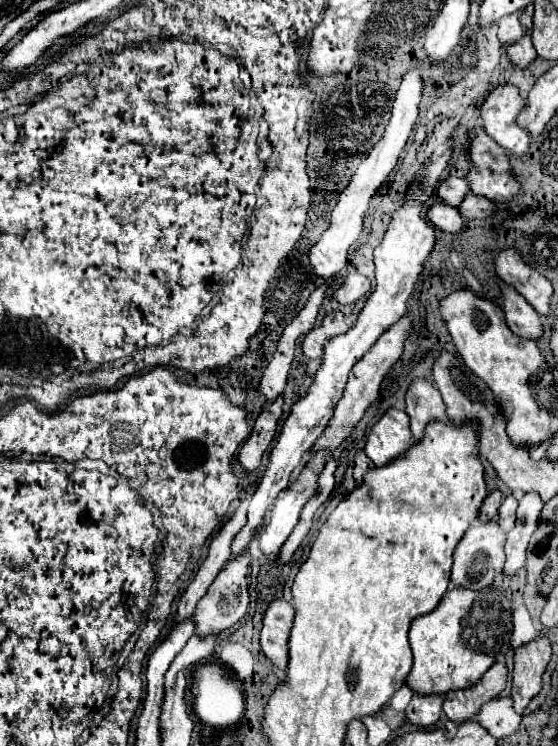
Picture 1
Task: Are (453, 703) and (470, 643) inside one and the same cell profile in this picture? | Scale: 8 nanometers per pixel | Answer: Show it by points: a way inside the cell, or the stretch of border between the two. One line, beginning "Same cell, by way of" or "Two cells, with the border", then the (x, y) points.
Two cells, with the border (443, 694), (450, 691), (467, 689), (475, 685), (486, 674), (486, 671), (501, 658)

